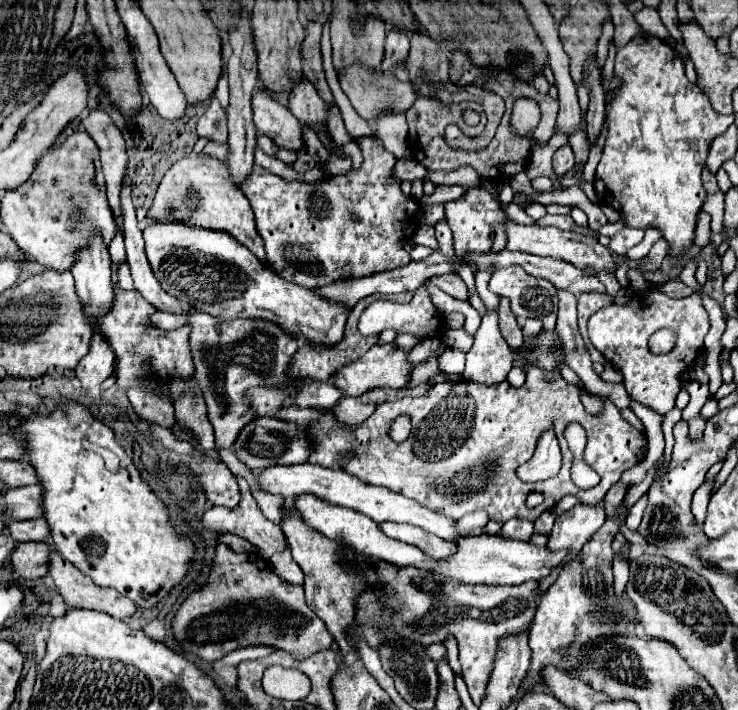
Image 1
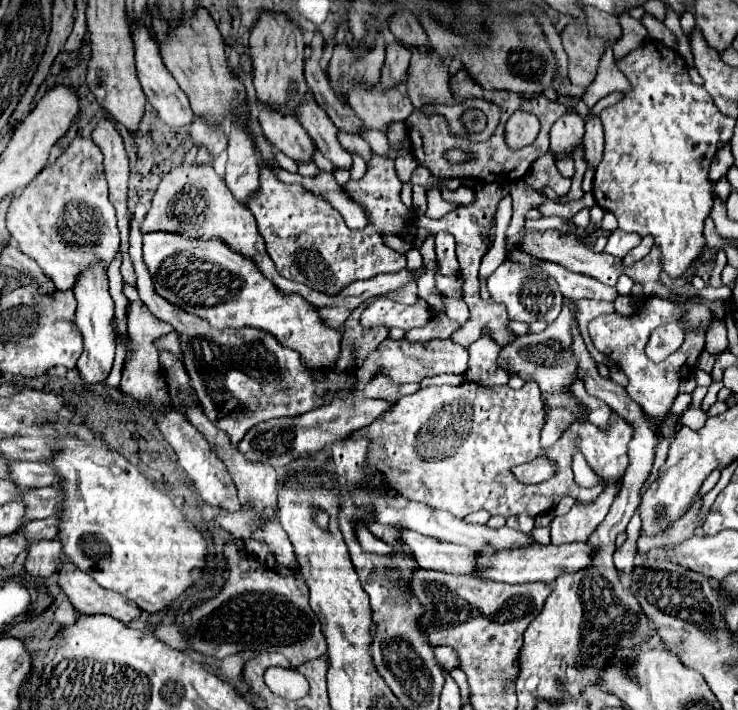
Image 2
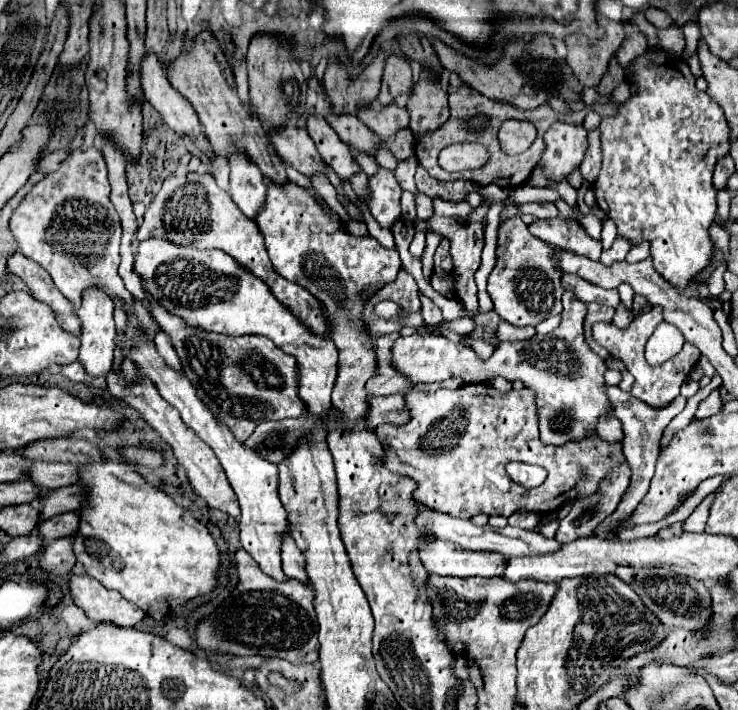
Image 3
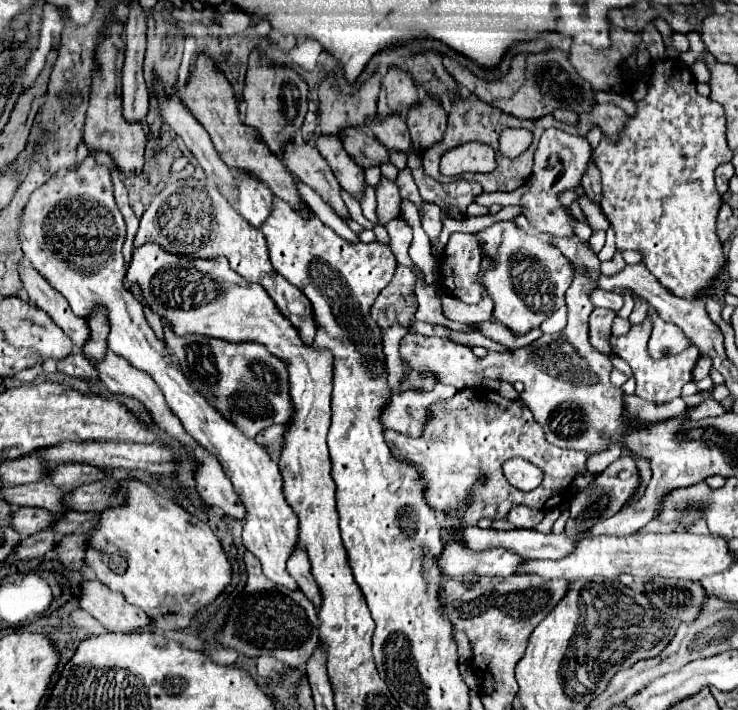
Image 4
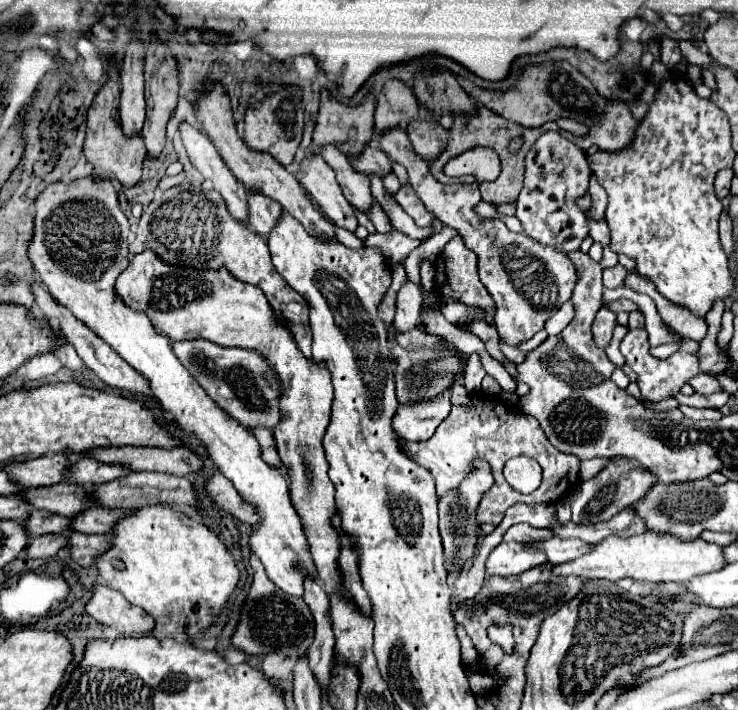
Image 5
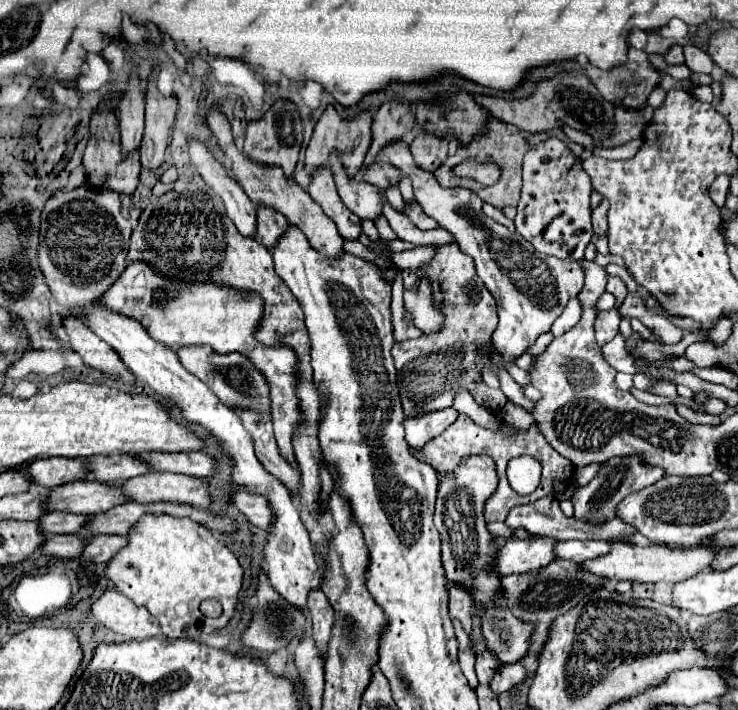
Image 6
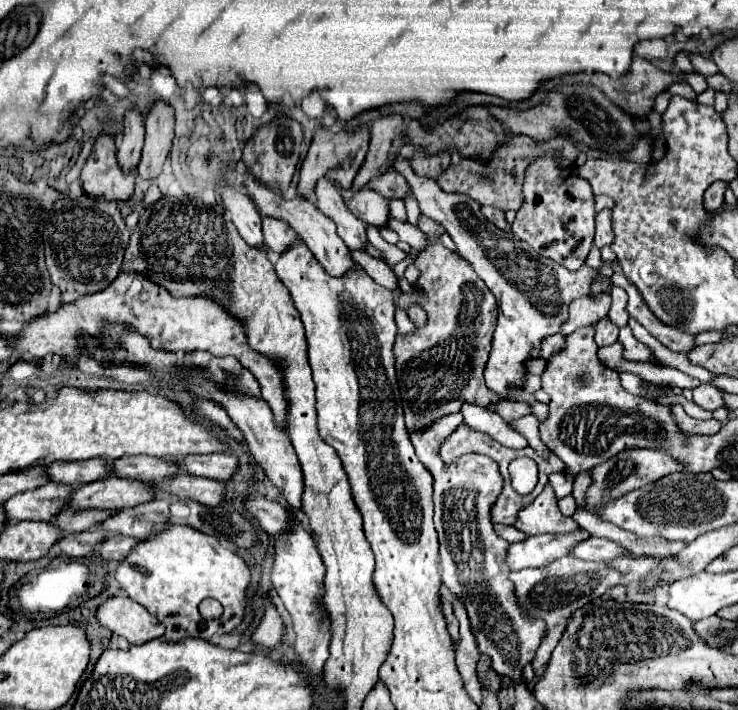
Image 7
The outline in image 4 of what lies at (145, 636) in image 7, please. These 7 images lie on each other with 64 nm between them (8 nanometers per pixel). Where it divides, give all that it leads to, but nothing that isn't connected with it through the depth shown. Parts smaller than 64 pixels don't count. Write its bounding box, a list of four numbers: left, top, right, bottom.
[78,580,150,632]

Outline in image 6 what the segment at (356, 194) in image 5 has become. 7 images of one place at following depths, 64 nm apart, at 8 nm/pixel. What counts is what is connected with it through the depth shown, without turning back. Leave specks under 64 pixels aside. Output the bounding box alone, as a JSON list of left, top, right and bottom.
[328,152,382,220]

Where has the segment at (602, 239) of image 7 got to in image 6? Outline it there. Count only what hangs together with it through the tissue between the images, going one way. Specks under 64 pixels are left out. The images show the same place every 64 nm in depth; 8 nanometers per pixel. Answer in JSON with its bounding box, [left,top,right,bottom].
[592,196,608,234]

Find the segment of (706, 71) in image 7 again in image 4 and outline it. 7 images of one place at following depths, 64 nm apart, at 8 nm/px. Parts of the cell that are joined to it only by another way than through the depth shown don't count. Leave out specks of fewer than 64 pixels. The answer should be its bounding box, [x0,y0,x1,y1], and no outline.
[670,32,688,54]

